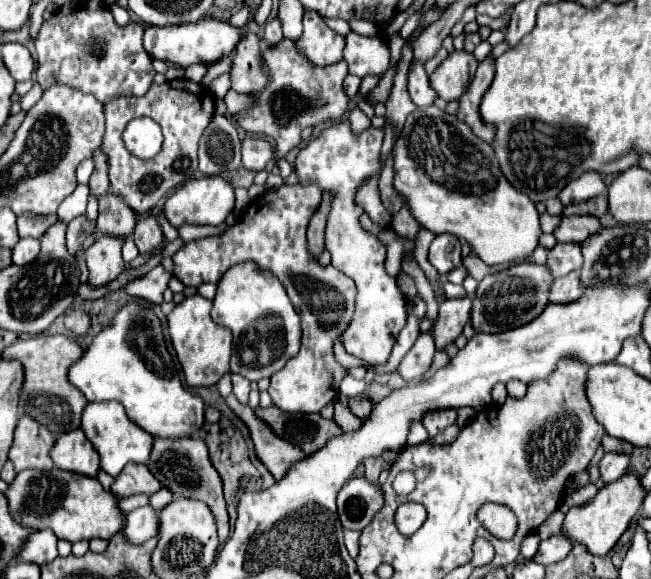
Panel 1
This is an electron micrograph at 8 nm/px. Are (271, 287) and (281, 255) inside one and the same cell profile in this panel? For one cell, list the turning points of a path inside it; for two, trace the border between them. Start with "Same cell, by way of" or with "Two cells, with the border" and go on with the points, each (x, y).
Two cells, with the border (237, 265), (246, 261), (253, 261), (259, 264), (260, 267), (272, 271), (280, 279), (282, 285), (284, 285), (286, 293), (299, 316)

